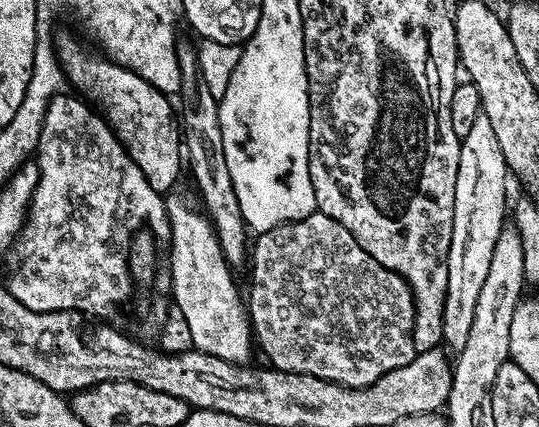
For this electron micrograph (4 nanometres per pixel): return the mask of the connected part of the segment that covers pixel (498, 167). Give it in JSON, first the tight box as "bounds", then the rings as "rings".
{"bounds":[442,115,508,349],"rings":[[[478,115],[468,137],[462,139],[460,165],[456,173],[456,205],[452,217],[452,245],[448,249],[448,293],[444,301],[442,333],[442,343],[453,349],[461,349],[464,341],[468,341],[468,329],[472,327],[472,316],[476,313],[476,300],[488,277],[492,249],[496,249],[496,237],[508,219],[506,179],[508,168],[504,161],[504,149],[500,149],[488,117]]]}

